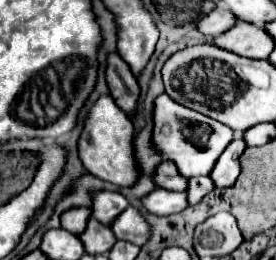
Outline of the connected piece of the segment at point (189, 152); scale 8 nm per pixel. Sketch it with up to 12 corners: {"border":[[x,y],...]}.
{"border":[[157,98],[155,146],[185,178],[207,176],[225,124]]}

